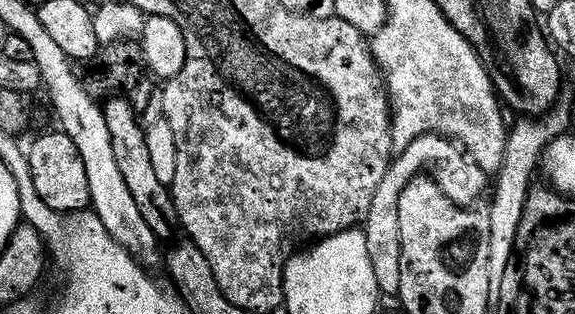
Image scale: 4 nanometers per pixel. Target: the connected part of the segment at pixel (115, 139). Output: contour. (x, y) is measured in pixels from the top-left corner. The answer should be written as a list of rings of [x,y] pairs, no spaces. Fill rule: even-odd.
[[[112,94],[103,101],[102,109],[105,114],[107,129],[110,130],[111,149],[114,150],[115,164],[119,173],[134,198],[138,212],[146,220],[146,225],[159,238],[165,238],[172,231],[177,231],[178,217],[176,207],[172,201],[169,185],[158,182],[154,170],[150,166],[150,154],[146,151],[145,125],[141,117],[136,114],[134,106],[128,98],[120,94]]]

